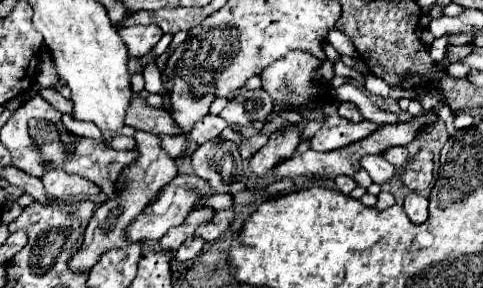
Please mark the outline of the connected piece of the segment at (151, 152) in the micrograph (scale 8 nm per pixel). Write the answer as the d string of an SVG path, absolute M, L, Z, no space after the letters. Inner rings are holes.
M138 131L134 135L136 139L136 149L140 151L140 157L138 161L126 169L126 173L120 175L120 181L118 181L118 191L116 191L116 197L114 199L108 199L106 203L102 203L96 213L92 215L88 227L86 227L86 233L84 233L84 241L82 241L82 247L80 251L72 257L72 263L70 267L74 271L88 271L94 263L98 263L100 255L112 247L126 247L130 245L126 239L124 239L124 229L126 225L136 217L140 215L146 205L150 201L156 199L158 191L170 183L178 173L176 173L176 163L174 159L168 157L168 153L164 151L162 147L162 141L158 135L152 135L152 133L146 133L146 131Z

